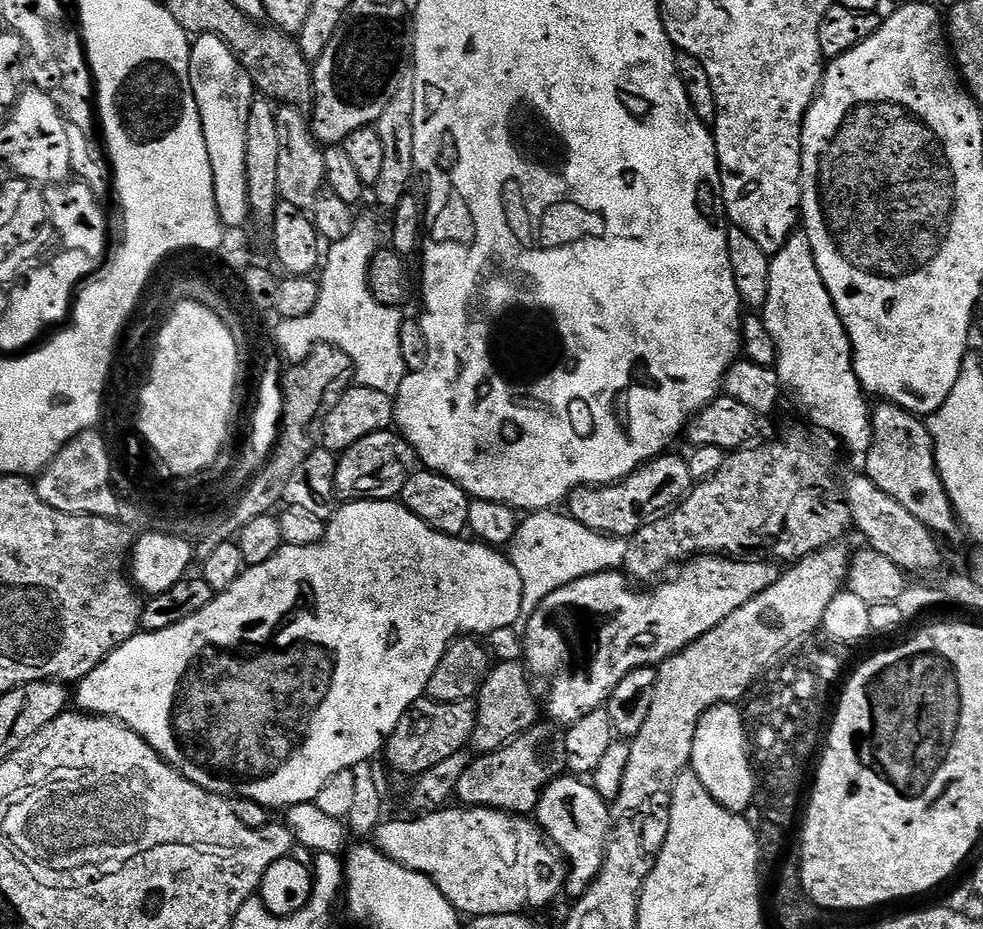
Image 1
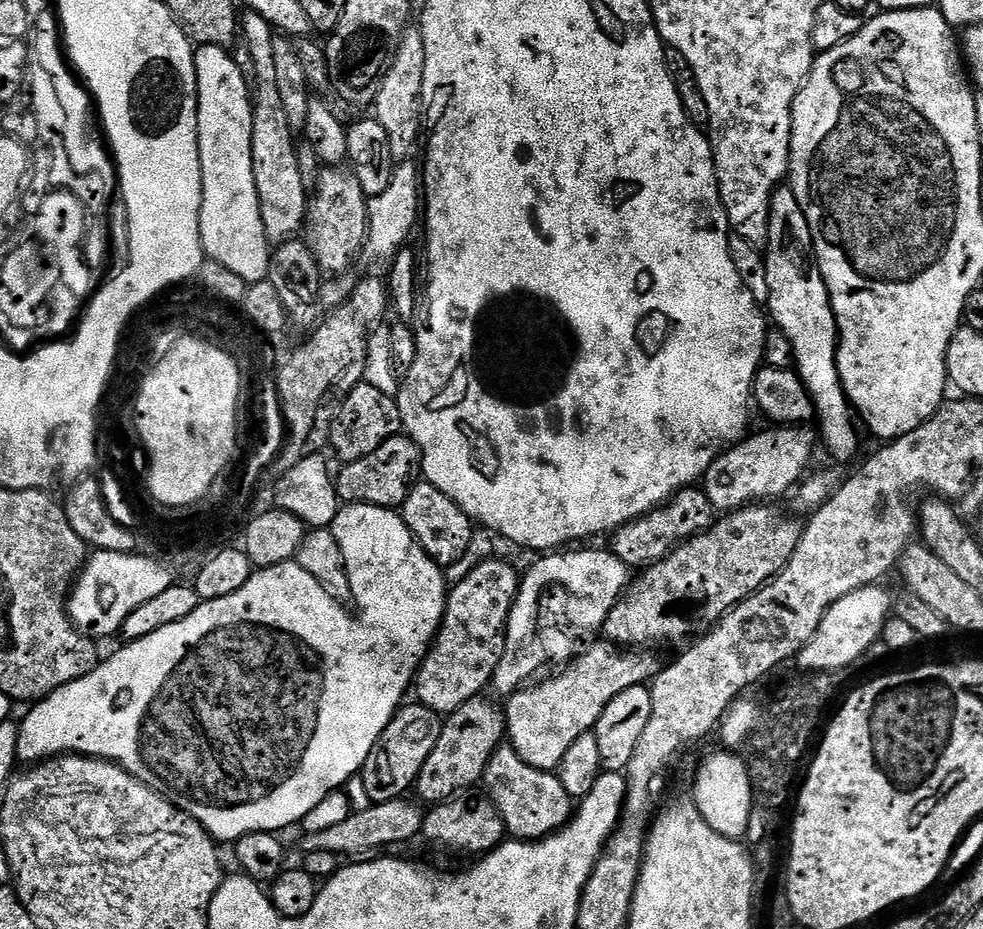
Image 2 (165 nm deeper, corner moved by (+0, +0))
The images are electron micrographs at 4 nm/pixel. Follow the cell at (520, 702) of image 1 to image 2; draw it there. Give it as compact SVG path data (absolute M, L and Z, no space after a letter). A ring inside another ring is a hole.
M483 695L475 696L458 710L447 713L442 734L438 734L438 742L414 783L414 792L425 805L435 806L481 783L490 758L506 736L505 713L484 699Z

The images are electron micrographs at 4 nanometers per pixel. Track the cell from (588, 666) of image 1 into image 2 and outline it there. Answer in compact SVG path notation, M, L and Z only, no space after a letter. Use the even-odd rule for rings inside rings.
M599 643L593 648L585 647L567 667L557 671L560 673L553 680L544 680L537 688L525 686L507 697L506 740L522 762L543 772L556 772L574 738L595 729L602 710L614 694L653 679L657 667L652 657L655 655Z

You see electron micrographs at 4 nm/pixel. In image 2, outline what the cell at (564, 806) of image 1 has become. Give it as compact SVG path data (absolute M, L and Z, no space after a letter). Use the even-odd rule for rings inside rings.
M501 746L493 753L484 770L482 788L496 808L496 815L502 818L505 833L517 840L542 840L559 832L574 815L573 797L566 794L559 775L522 762L511 746Z

